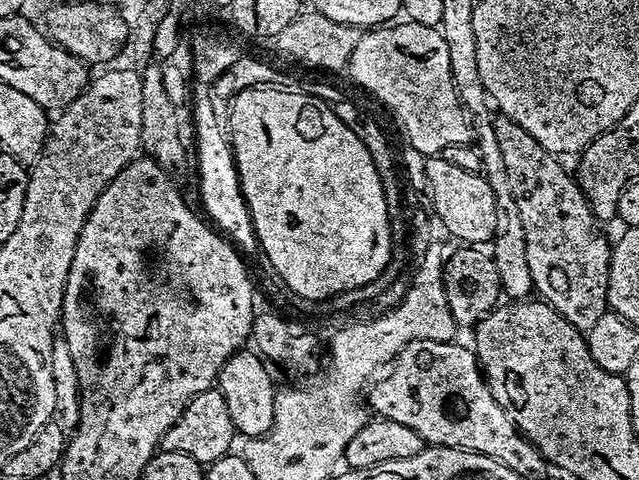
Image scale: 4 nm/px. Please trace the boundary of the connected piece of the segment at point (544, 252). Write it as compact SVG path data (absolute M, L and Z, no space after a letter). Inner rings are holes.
M501 115L495 116L494 130L496 131L496 139L500 142L500 151L504 158L504 172L508 175L508 187L512 191L512 199L516 199L516 211L520 211L520 227L524 227L524 248L528 250L528 271L532 271L532 283L534 284L534 293L541 300L561 315L564 319L568 319L568 323L572 323L572 327L583 331L593 327L600 315L608 312L608 275L610 271L610 251L611 242L606 242L606 237L601 233L600 222L594 213L590 210L590 204L582 189L578 185L577 180L561 165L559 158L555 154L548 152L544 147L540 147L540 143L536 143L536 139L532 139L532 135L528 131L524 131L524 127L520 127L520 123L516 123L510 117Z

